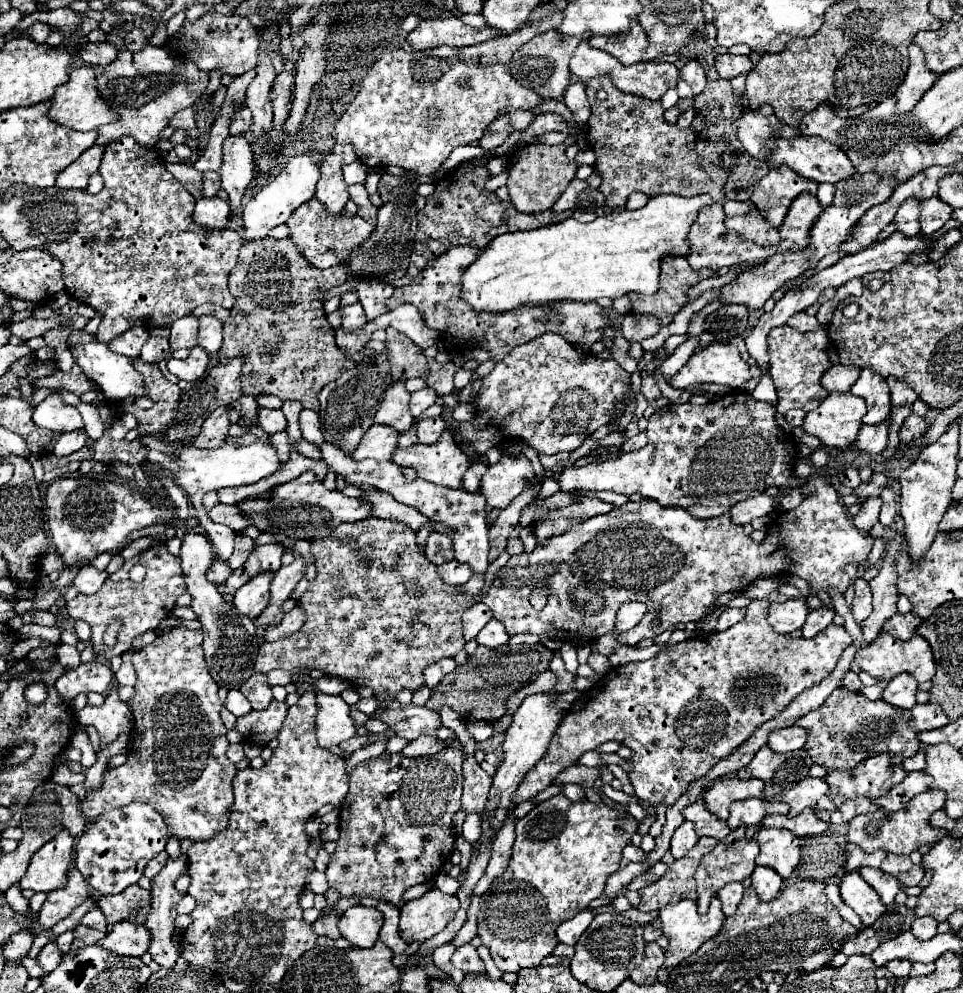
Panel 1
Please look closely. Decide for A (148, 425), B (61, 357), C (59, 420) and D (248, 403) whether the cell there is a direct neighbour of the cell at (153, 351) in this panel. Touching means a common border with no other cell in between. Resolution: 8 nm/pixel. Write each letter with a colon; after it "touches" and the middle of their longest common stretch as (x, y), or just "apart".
A: touches (147, 362)
B: apart
C: apart
D: apart

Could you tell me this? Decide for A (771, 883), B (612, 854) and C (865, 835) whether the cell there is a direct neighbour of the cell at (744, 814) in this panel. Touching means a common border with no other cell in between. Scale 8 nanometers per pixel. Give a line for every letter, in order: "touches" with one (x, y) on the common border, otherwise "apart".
A: apart
B: apart
C: apart

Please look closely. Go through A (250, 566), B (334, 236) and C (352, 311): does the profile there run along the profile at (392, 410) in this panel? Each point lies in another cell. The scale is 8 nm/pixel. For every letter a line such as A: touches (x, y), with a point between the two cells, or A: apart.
A: apart
B: apart
C: apart

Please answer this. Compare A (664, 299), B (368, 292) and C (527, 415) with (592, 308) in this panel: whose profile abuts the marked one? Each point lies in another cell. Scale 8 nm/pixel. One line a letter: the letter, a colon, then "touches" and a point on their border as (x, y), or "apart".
A: apart
B: touches (388, 299)
C: touches (535, 338)

